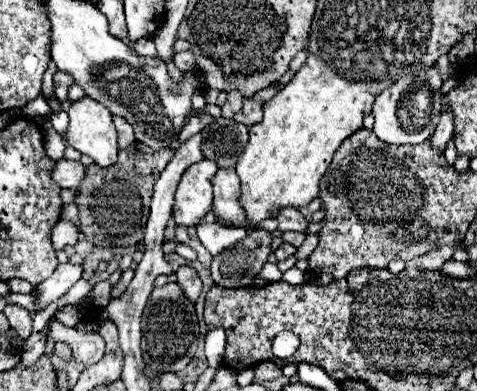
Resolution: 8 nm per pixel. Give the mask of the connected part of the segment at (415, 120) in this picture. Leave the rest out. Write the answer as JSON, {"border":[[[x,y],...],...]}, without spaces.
{"border":[[[427,68],[421,70],[417,76],[407,74],[399,82],[389,86],[389,90],[383,90],[373,102],[373,132],[377,134],[377,138],[387,144],[419,144],[431,138],[441,116],[441,84],[443,80],[439,78],[439,72],[435,68]]]}

